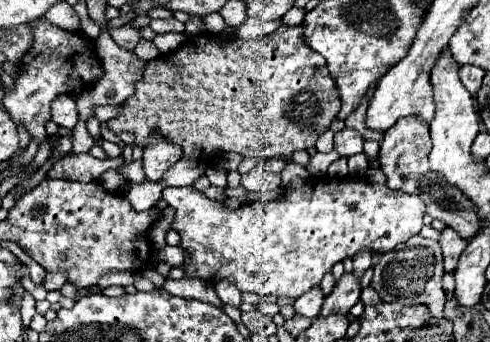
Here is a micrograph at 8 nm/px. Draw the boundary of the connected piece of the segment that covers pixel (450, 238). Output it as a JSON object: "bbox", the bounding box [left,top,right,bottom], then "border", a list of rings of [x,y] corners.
{"bbox":[439,228,467,272],"border":[[[445,228],[445,230],[439,232],[439,246],[441,246],[441,252],[443,252],[445,270],[449,270],[449,272],[455,270],[457,258],[465,250],[465,244],[467,244],[467,240],[457,236],[457,232],[453,232],[453,228]]]}

